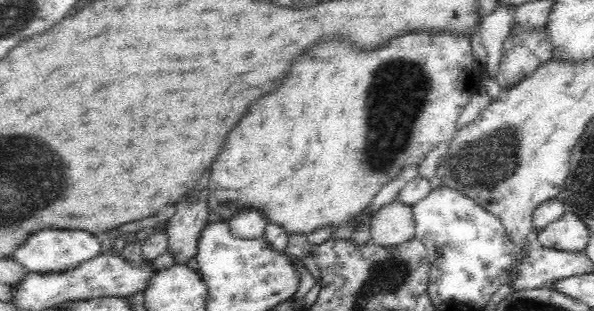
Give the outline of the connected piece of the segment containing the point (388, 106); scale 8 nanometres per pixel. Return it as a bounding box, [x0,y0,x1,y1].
[208,33,481,236]

